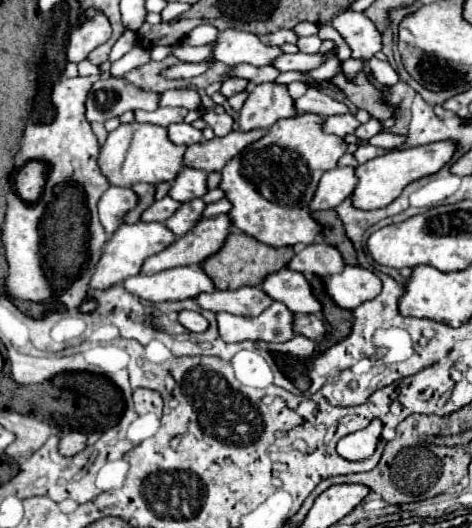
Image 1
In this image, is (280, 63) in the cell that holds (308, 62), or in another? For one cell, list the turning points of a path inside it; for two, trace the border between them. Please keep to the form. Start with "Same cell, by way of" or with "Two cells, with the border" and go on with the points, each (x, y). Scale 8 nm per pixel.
Same cell, by way of (295, 64)

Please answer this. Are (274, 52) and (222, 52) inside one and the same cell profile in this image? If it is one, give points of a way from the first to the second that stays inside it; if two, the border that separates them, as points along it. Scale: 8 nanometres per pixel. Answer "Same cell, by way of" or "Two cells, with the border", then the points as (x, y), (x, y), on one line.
Same cell, by way of (248, 54)

